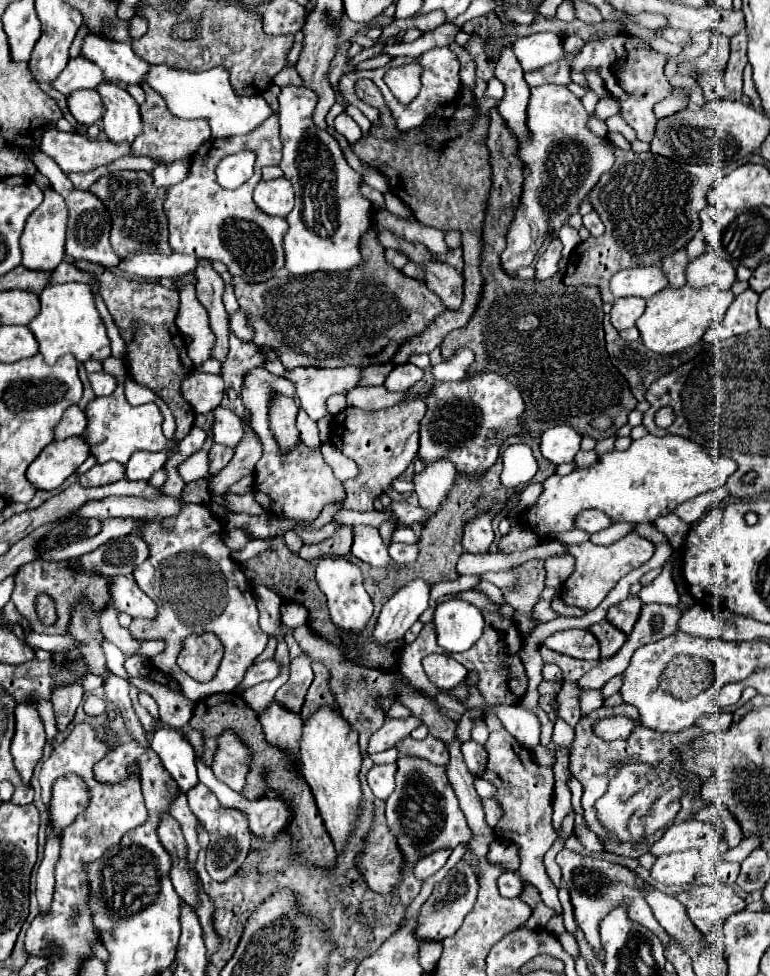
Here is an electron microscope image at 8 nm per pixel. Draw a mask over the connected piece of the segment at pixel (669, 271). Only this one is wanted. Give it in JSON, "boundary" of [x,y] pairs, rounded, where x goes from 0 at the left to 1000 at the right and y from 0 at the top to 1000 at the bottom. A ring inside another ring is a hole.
{"boundary":[[[877,258],[877,262],[866,262],[866,266],[861,266],[861,279],[869,287],[871,295],[884,295],[890,293],[890,275],[895,270],[895,262],[892,258]]]}

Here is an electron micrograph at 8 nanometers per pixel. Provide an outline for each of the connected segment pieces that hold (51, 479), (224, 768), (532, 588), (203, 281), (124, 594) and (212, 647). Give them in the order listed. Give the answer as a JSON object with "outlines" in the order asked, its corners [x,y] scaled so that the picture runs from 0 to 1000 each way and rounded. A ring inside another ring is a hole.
{"outlines":[[[[92,447],[71,451],[40,473],[35,480],[35,492],[51,502],[77,500],[116,467],[116,455],[108,447]]],[[[295,748],[283,756],[283,765],[277,779],[279,797],[297,803],[305,811],[313,811],[318,805],[318,795],[323,789],[326,768],[313,762],[313,757],[301,749]]],[[[687,574],[678,579],[657,585],[627,586],[625,594],[635,594],[651,602],[661,621],[669,623],[669,637],[682,650],[684,645],[695,643],[697,637],[690,635],[690,623],[697,619],[700,609],[708,602],[708,582],[705,574]],[[674,594],[674,602],[664,602]]],[[[261,266],[256,277],[256,305],[258,309],[269,316],[271,326],[274,326],[274,338],[282,344],[279,357],[277,357],[277,367],[292,369],[295,365],[295,346],[297,346],[297,336],[295,336],[295,320],[287,309],[287,301],[292,295],[290,285],[274,275],[269,266]]],[[[142,590],[142,609],[152,625],[170,629],[173,633],[201,631],[201,617],[181,605],[173,590]]],[[[264,648],[261,652],[243,652],[238,656],[230,682],[253,697],[274,697],[274,693],[279,693],[279,684],[284,684],[287,674],[290,660],[284,654],[277,648]]]]}

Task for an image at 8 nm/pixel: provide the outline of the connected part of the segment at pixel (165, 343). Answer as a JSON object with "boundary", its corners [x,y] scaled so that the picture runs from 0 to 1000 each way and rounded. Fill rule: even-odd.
{"boundary":[[[95,266],[95,270],[103,277],[123,283],[129,301],[131,301],[139,318],[144,320],[152,336],[170,336],[170,334],[178,336],[175,348],[170,352],[165,352],[165,371],[168,371],[170,387],[178,389],[181,393],[196,398],[214,414],[219,414],[219,420],[225,422],[227,432],[230,432],[227,451],[230,453],[238,451],[251,439],[253,422],[238,410],[238,406],[232,402],[235,389],[251,377],[251,371],[245,369],[243,359],[240,359],[238,344],[235,344],[232,336],[227,334],[227,324],[232,318],[232,299],[212,295],[204,289],[178,289],[178,287],[168,287],[165,283],[152,283],[129,270],[97,268],[97,266]]]}

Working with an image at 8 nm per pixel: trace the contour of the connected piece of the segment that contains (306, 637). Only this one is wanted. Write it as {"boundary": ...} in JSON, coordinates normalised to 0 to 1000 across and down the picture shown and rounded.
{"boundary":[[[391,639],[381,648],[381,652],[387,658],[390,664],[394,664],[395,668],[401,670],[404,676],[412,676],[412,678],[419,678],[430,691],[427,695],[427,705],[435,713],[435,719],[443,727],[443,732],[448,734],[448,738],[453,738],[453,742],[466,750],[466,762],[469,766],[474,768],[477,764],[477,758],[482,756],[482,752],[487,748],[492,748],[500,740],[500,734],[497,734],[497,727],[492,725],[492,713],[510,713],[508,709],[508,701],[513,701],[513,691],[508,689],[495,689],[495,686],[477,686],[477,684],[469,684],[464,686],[464,682],[458,680],[451,680],[445,678],[443,674],[443,666],[435,664],[435,660],[419,656],[417,652],[409,652],[409,648],[404,648],[404,643],[399,639]]]}

